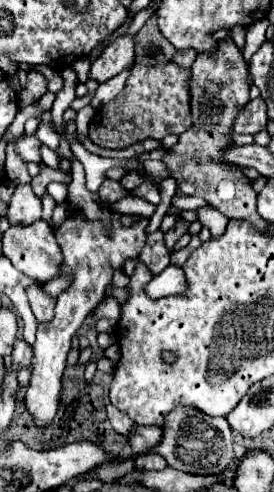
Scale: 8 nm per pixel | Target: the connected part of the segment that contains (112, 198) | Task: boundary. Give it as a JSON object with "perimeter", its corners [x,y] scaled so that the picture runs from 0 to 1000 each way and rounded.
{"perimeter":[[[387,364],[361,384],[361,400],[376,413],[409,415],[478,396],[478,388],[453,384],[434,368]]]}

